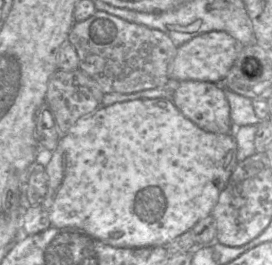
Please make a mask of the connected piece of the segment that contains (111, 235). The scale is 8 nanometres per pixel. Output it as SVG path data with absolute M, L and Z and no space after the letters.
M150 98L118 102L110 106L100 106L93 113L81 117L59 139L58 146L53 152L50 162L46 165L48 190L42 205L49 214L52 227L80 228L95 239L114 247L144 248L165 246L176 237L191 230L199 220L211 215L237 164L237 143L232 132L216 134L204 131L187 119L171 100Z

